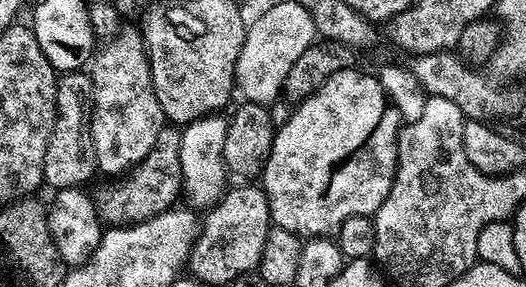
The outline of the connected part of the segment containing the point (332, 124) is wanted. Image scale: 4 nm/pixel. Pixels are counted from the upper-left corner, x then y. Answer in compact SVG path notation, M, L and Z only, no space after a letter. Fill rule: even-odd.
M360 70L336 72L324 88L293 107L288 122L276 130L272 152L260 175L260 185L270 205L271 223L303 240L333 235L348 216L373 216L394 183L398 167L398 132L403 120L400 112L390 105L377 77L373 73L361 74Z

